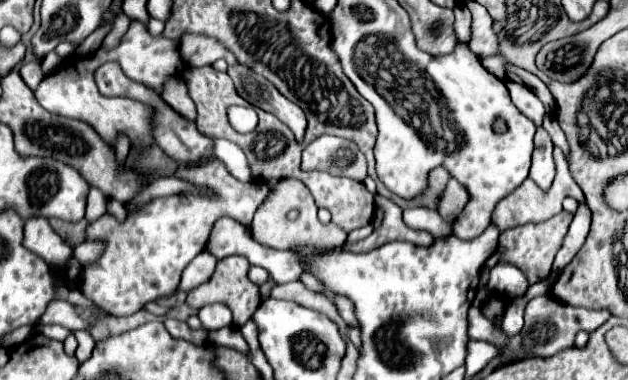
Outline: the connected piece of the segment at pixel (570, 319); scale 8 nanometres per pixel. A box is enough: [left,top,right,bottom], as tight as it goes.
[521,295,611,357]

